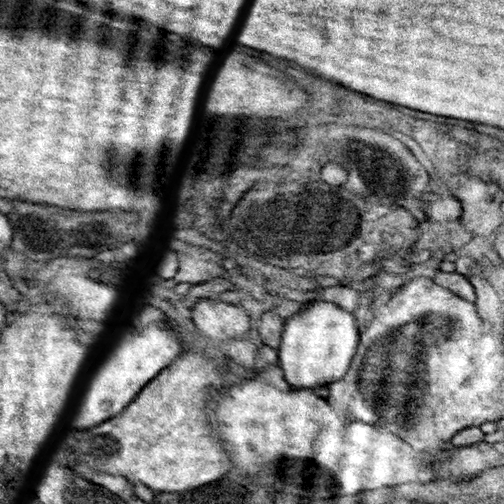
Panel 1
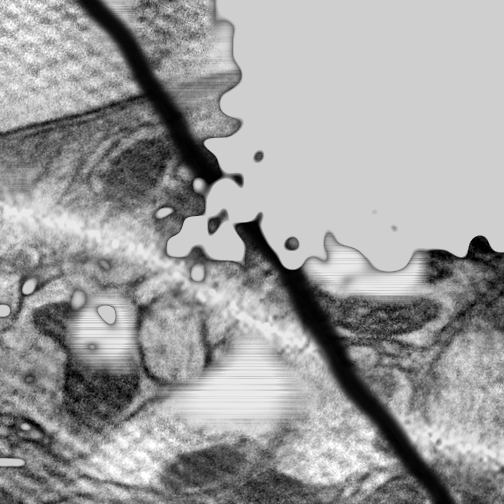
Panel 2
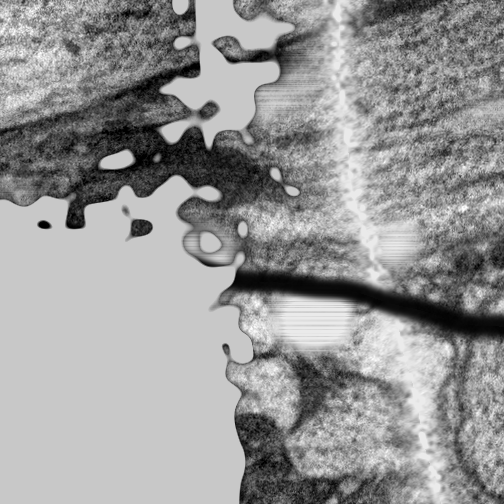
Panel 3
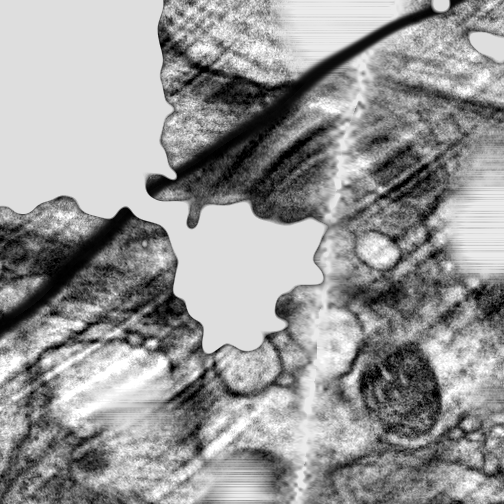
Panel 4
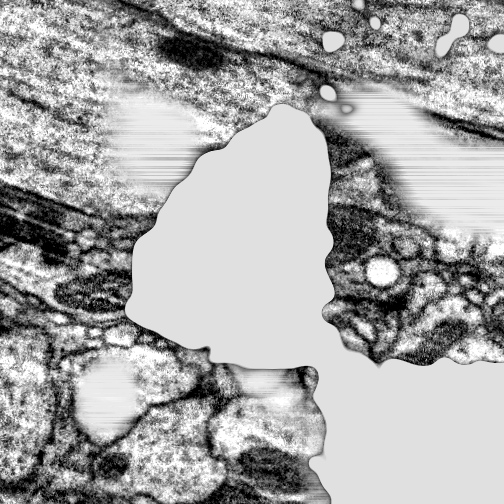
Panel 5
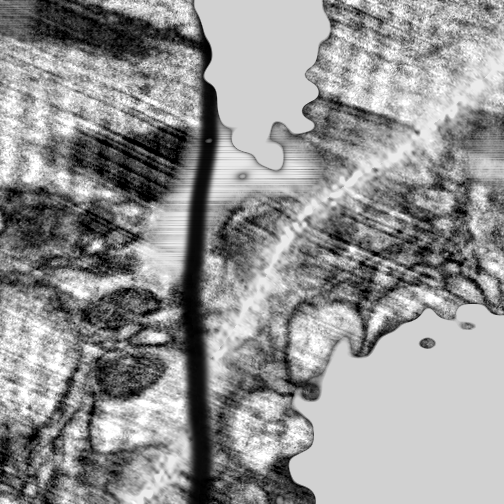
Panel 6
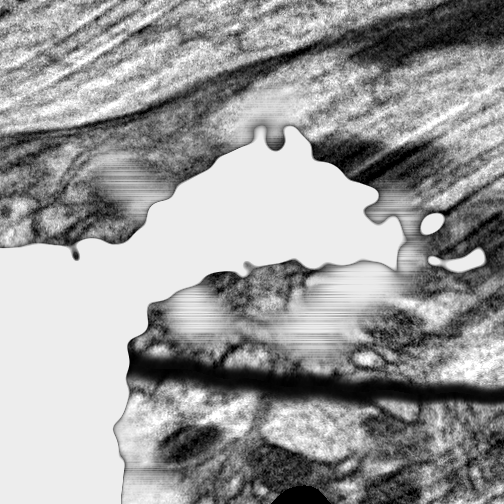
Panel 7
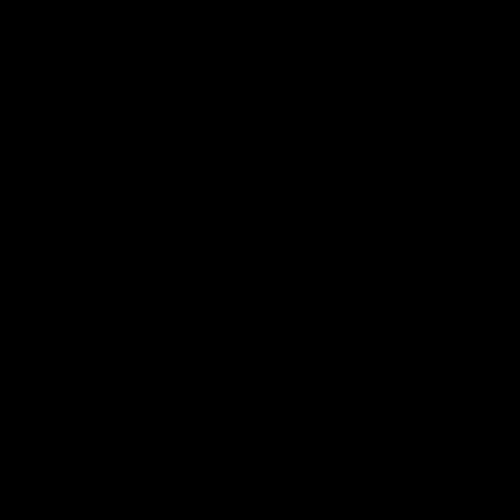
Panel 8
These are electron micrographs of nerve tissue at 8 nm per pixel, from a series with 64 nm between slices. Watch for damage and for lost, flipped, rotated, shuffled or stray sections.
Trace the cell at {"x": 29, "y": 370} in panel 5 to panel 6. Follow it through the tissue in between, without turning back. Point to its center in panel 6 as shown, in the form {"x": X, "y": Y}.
{"x": 6, "y": 366}

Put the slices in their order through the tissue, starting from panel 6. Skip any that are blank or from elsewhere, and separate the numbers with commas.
6, 7, 1, 2, 5, 4, 3

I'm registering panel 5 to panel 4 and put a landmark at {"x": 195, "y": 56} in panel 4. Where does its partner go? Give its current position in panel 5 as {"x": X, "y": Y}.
{"x": 179, "y": 21}

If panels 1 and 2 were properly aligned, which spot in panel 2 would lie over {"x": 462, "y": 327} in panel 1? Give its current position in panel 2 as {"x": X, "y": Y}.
{"x": 33, "y": 321}

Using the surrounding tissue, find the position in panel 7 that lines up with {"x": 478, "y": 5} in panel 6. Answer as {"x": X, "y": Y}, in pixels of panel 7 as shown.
{"x": 10, "y": 12}

